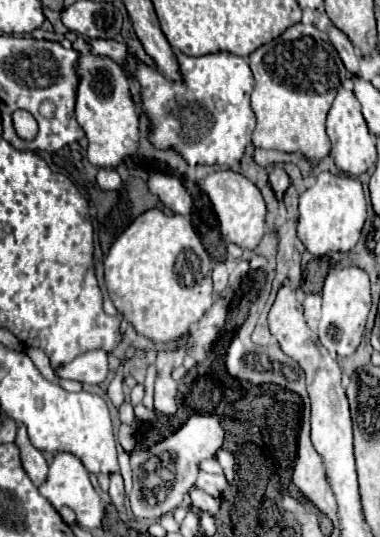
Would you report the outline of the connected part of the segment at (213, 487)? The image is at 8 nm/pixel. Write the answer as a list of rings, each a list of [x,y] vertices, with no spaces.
[[[200,471],[194,487],[202,489],[204,493],[208,493],[208,495],[212,495],[212,497],[220,497],[220,495],[224,493],[224,489],[228,487],[228,481],[226,481],[224,475],[210,475],[210,473]]]

